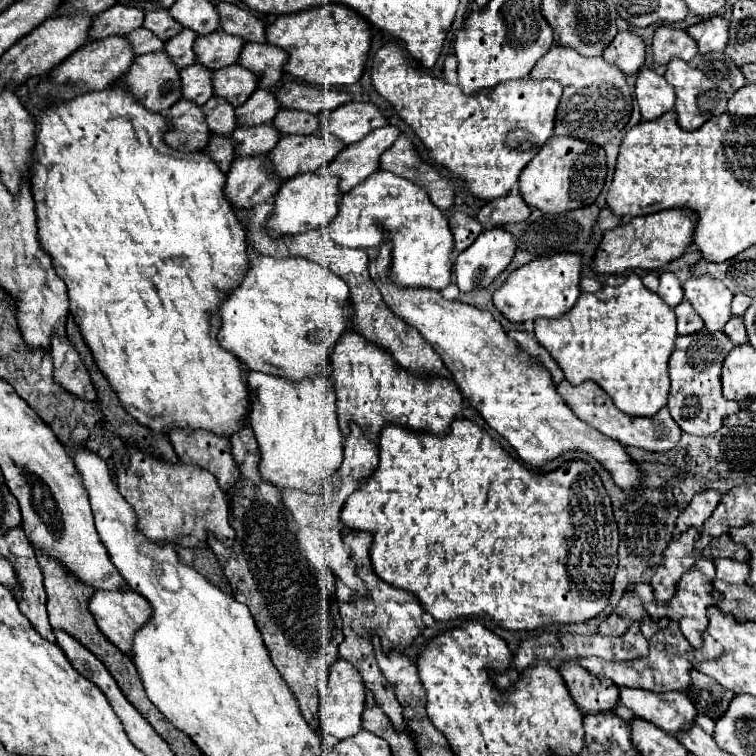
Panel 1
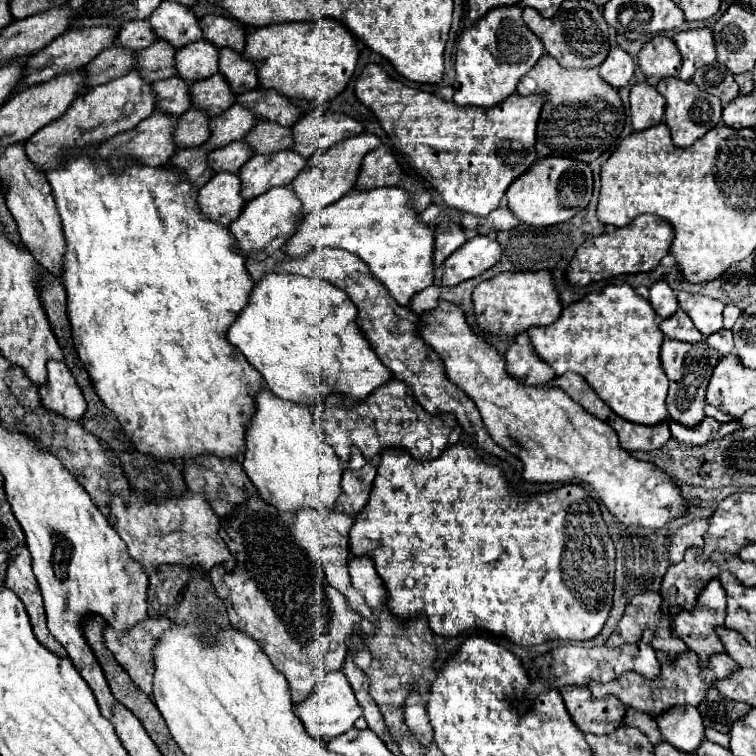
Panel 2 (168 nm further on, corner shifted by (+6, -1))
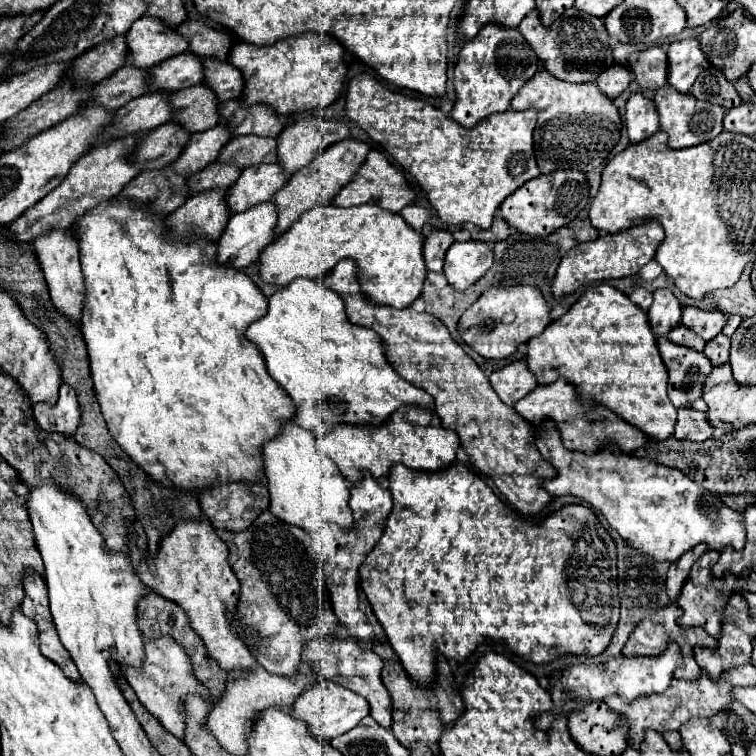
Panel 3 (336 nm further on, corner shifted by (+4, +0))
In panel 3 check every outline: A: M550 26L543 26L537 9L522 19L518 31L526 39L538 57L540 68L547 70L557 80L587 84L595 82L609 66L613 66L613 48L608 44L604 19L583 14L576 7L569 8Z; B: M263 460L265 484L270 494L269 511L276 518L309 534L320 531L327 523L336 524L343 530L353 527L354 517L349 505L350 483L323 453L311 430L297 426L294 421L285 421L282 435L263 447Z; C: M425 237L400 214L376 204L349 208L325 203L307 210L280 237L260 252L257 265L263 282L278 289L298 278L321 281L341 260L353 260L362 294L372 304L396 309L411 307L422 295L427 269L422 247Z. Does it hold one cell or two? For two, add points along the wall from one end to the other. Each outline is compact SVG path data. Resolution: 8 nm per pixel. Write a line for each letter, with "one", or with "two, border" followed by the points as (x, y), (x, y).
A: one
B: one
C: one

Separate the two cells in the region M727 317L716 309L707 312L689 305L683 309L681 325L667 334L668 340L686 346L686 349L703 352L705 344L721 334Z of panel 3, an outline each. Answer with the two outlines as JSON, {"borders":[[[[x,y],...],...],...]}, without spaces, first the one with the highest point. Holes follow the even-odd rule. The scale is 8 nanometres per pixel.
{"borders":[[[[689,305],[683,309],[681,326],[690,329],[695,337],[700,337],[700,339],[708,343],[713,341],[717,334],[721,334],[727,317],[727,315],[718,312],[716,309],[707,312]]],[[[676,326],[669,334],[667,334],[668,340],[675,345],[686,346],[686,349],[697,350],[697,352],[703,352],[706,342],[695,337],[694,333],[691,333],[690,329],[685,326]]]]}

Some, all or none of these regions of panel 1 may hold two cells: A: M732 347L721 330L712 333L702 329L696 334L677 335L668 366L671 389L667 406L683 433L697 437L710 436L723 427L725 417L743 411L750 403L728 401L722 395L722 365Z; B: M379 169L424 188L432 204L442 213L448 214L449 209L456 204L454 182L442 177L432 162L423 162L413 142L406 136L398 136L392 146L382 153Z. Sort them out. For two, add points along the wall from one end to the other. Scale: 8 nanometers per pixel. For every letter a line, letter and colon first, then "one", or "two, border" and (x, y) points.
A: one
B: one

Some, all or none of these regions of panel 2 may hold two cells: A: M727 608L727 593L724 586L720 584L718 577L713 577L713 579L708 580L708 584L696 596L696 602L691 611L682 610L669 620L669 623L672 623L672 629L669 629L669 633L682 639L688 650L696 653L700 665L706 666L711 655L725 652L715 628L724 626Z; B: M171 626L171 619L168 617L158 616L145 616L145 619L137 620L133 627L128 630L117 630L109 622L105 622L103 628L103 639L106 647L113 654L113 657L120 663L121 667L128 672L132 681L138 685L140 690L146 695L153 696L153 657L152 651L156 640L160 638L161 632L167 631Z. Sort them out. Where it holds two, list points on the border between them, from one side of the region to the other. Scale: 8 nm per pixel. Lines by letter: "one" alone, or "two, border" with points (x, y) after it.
A: one
B: one

